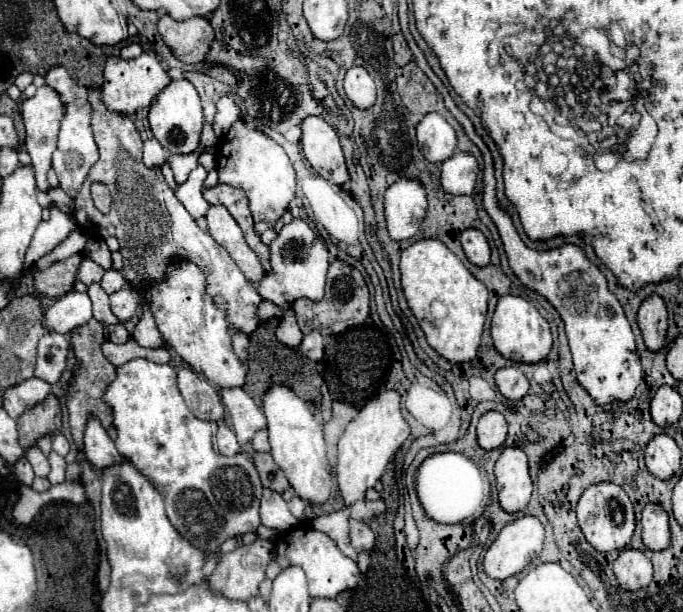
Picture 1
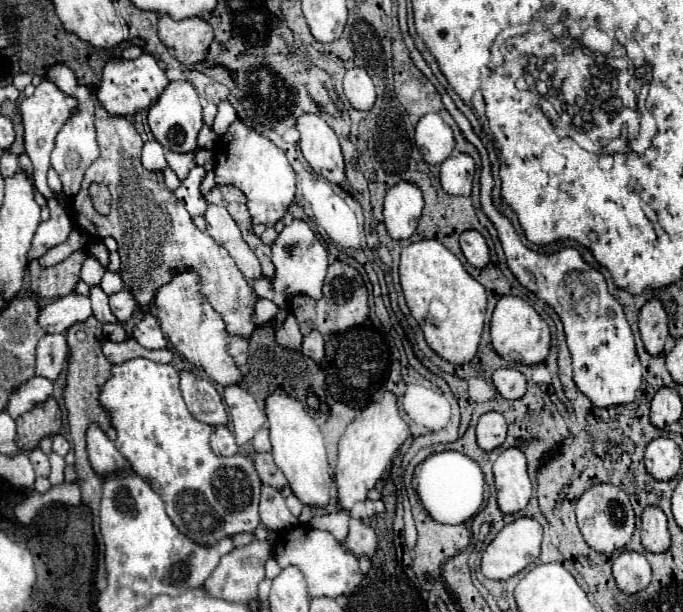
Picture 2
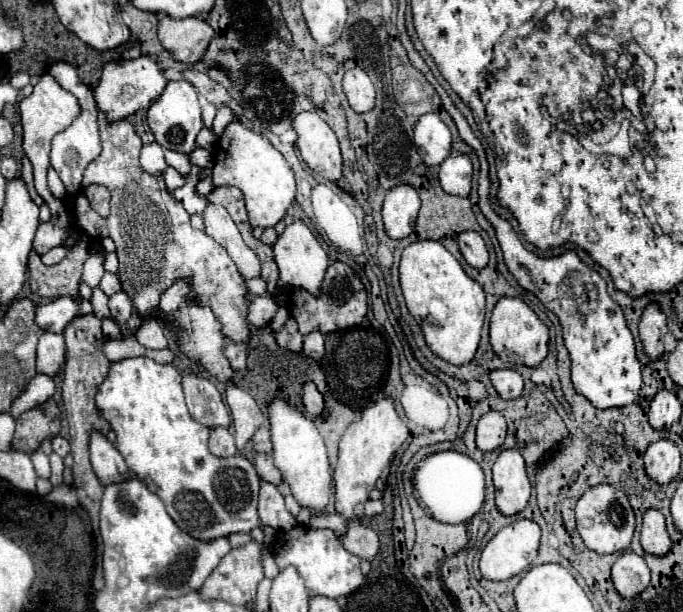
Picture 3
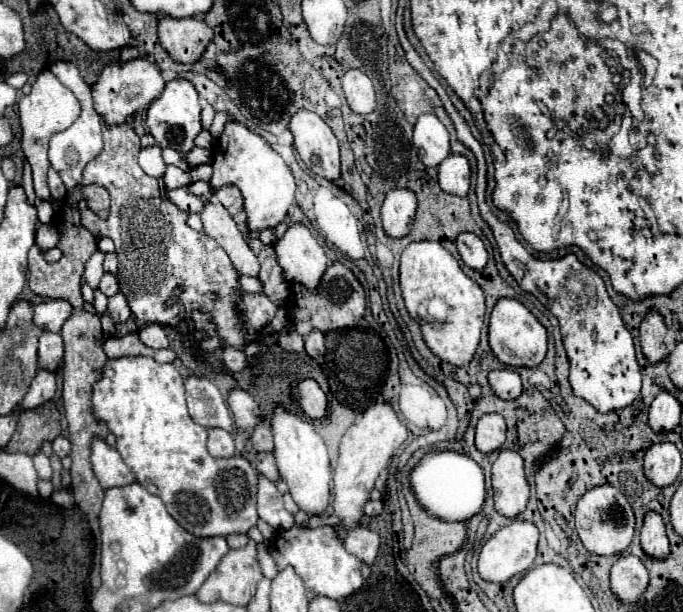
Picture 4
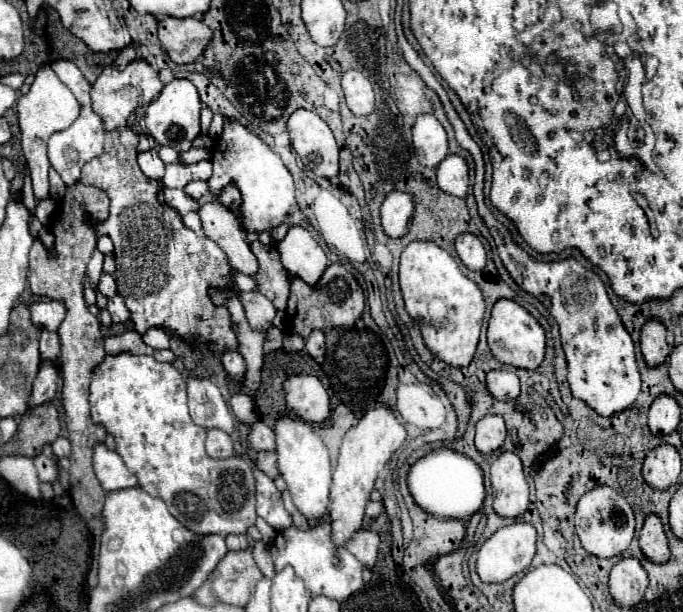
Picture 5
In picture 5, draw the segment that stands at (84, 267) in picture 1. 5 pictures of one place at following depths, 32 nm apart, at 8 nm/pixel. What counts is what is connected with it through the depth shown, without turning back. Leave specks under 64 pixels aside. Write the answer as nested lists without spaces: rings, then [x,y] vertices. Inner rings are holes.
[[[96,249],[96,252],[90,258],[90,262],[88,262],[88,268],[86,268],[86,278],[88,278],[88,284],[92,288],[98,286],[98,280],[102,276],[102,262],[104,262],[104,254]]]

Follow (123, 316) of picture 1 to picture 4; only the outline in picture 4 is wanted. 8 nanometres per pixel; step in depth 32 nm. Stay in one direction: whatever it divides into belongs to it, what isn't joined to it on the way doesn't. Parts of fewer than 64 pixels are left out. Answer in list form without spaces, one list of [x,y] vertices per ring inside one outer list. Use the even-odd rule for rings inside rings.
[[[122,292],[108,298],[108,312],[116,324],[124,323],[132,316],[128,300],[126,300],[126,296]]]

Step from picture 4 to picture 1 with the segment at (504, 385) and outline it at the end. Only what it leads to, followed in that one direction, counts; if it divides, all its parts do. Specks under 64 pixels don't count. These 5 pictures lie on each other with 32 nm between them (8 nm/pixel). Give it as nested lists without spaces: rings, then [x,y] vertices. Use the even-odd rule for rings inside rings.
[[[516,366],[500,368],[494,378],[496,378],[498,390],[500,390],[506,398],[510,398],[510,400],[520,400],[520,398],[524,398],[524,396],[530,392],[530,382],[528,382],[528,378],[526,378],[524,372],[518,370]]]

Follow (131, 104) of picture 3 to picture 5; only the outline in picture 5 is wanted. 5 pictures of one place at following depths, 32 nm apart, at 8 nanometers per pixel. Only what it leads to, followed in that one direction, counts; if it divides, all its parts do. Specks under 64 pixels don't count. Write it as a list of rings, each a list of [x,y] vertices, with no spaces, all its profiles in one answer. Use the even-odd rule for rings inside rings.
[[[144,58],[130,62],[124,70],[118,70],[116,66],[106,66],[102,70],[102,74],[98,76],[98,80],[92,84],[92,108],[102,118],[104,126],[108,130],[124,128],[128,116],[136,108],[148,106],[160,94],[162,88],[164,88],[164,84],[162,84],[158,72]]]

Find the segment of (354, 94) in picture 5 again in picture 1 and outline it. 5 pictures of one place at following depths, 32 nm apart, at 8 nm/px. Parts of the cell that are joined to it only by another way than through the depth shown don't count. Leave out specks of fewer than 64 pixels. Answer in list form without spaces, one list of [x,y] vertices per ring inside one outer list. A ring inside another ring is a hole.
[[[354,66],[346,72],[344,90],[358,108],[370,108],[376,102],[376,84],[364,66]]]

